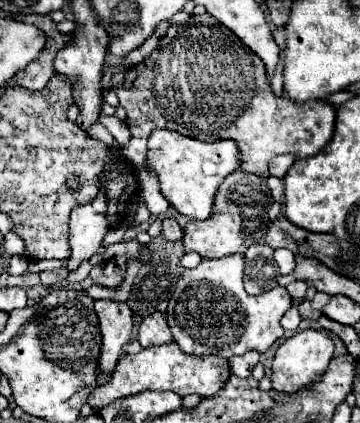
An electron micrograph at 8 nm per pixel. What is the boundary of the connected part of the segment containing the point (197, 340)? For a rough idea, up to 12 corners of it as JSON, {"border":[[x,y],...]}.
{"border":[[244,255],[180,275],[166,319],[186,355],[264,353],[292,307],[244,291]]}

